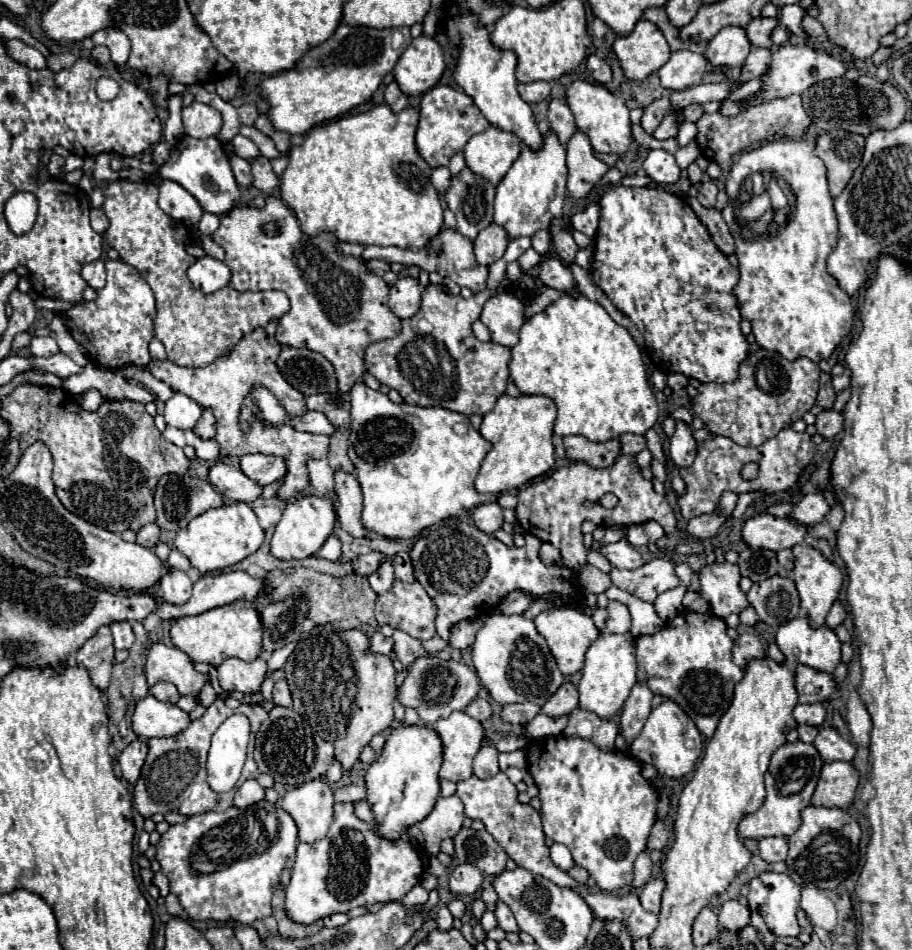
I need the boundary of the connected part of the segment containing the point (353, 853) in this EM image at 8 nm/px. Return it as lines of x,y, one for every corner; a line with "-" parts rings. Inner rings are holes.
335,804
335,816
331,822
331,828
325,838
305,844
299,842
297,846
297,858
293,864
291,880
285,888
285,912
293,922
299,924
313,924
319,918
325,918
335,912
349,912
359,906
369,906
375,902
393,902
393,900
403,900
407,892
419,884
419,878
425,874
425,864
423,864
423,850
413,846
411,842
405,840
385,840
379,836
379,832
359,820
355,816
355,806
349,804

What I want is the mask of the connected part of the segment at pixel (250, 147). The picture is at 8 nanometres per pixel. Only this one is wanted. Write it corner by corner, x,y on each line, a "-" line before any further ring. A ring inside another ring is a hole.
237,134
237,136
231,140
231,144
233,144
233,148
235,148
235,154
241,156
241,158
245,158
247,162
253,162
253,160
261,154
259,148
257,148
249,138
245,138
245,136
241,136
241,134

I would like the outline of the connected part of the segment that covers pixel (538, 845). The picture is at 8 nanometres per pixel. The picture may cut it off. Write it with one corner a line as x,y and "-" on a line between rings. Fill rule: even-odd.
499,772
497,776
493,776
489,780
471,776
469,780
457,782
457,796
461,798
461,802
465,806
465,816
471,820
481,820
485,824
485,830
497,840
497,844
501,844
501,848
505,848
505,852
517,862
517,866
521,866
533,874
545,876
547,880
555,882
557,886
579,890
579,884
567,872
559,870
551,862
549,848
545,846
539,812
533,810
529,804
519,802
515,784
503,772

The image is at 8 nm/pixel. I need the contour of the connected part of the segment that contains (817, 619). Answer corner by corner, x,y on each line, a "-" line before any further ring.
793,546
793,554
795,554
795,568
793,568
793,580
797,584
799,590
799,598
801,598
801,608
805,608
807,616
811,618
813,626
821,626
825,624
825,616
831,610
833,602
839,596
839,590
843,586
843,572
829,562
817,548
813,546

